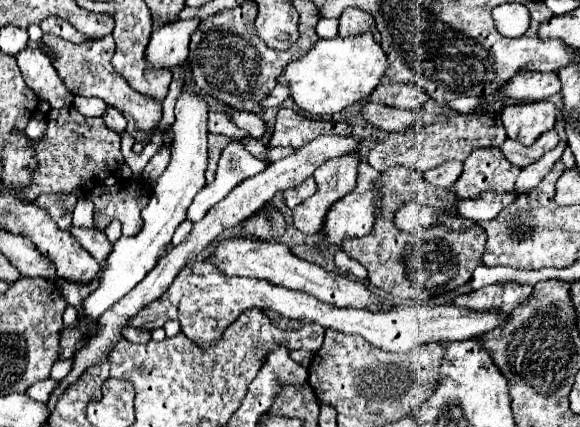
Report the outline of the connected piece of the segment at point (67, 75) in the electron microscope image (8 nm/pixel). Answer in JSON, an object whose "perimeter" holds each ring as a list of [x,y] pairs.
{"perimeter":[[[44,34],[42,42],[54,52],[52,64],[58,70],[66,88],[72,94],[76,94],[76,96],[98,96],[108,106],[114,106],[120,112],[128,112],[134,118],[136,128],[142,130],[142,132],[148,132],[148,130],[158,126],[158,122],[162,118],[162,104],[158,100],[142,96],[134,88],[130,88],[130,84],[114,70],[114,66],[112,66],[114,38],[112,36],[104,36],[100,40],[88,40],[88,42],[82,42],[82,44],[72,44],[72,42],[58,38],[58,36]]]}

